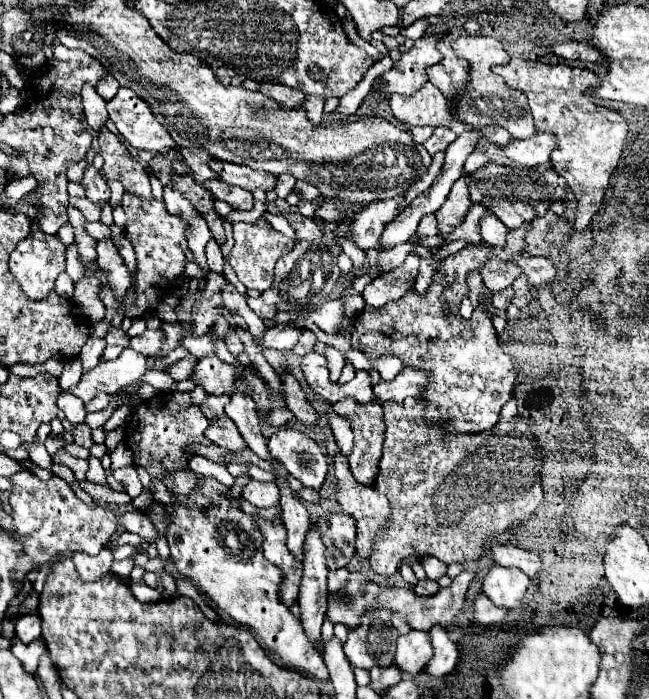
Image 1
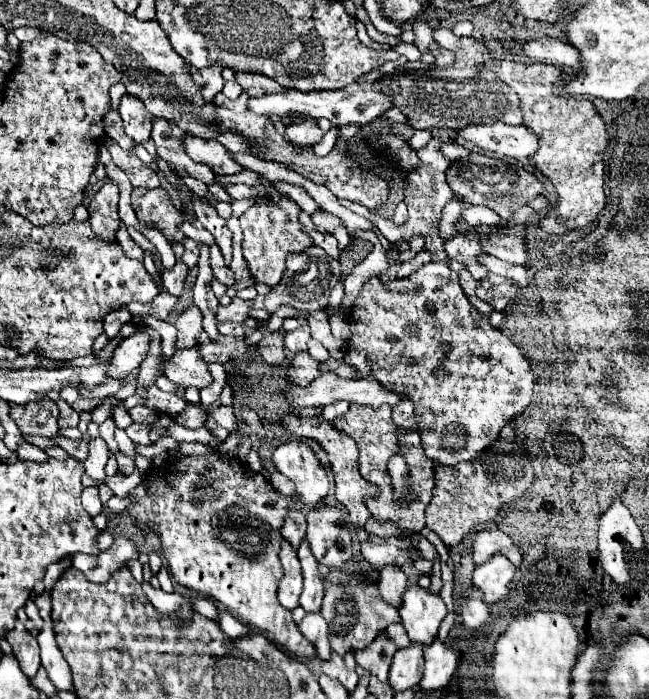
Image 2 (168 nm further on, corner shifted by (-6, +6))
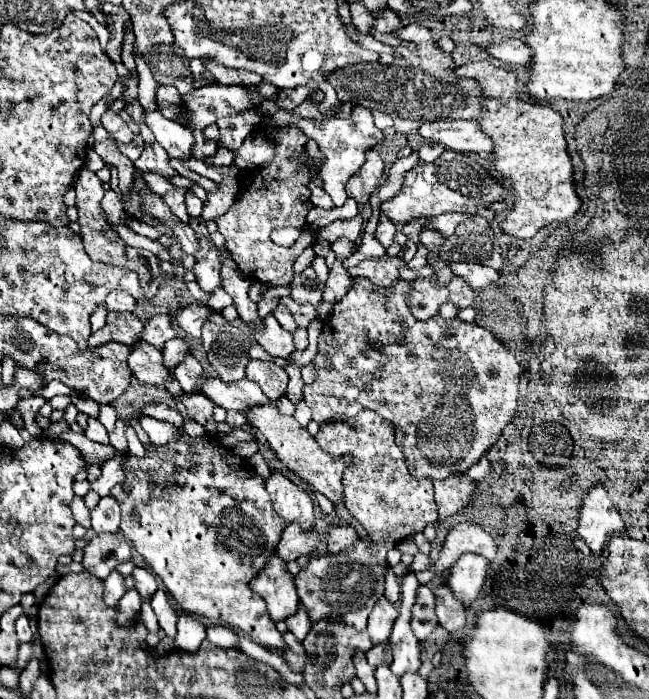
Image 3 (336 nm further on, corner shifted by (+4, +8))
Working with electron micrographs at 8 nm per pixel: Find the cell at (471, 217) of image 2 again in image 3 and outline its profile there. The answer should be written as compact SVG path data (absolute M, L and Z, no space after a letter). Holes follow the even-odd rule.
M442 213L442 215L438 215L436 219L430 219L428 223L426 223L426 227L430 227L430 229L438 229L438 231L442 231L446 237L450 237L450 233L456 229L456 225L460 225L460 223L464 223L464 221L468 221L472 215L468 215L468 213Z

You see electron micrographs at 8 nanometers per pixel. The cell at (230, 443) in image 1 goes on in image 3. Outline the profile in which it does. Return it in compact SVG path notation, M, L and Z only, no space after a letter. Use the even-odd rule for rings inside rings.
M182 393L176 399L180 399L186 405L190 419L194 419L196 423L204 425L204 423L208 423L208 419L212 419L214 403L206 395L202 395L202 393Z

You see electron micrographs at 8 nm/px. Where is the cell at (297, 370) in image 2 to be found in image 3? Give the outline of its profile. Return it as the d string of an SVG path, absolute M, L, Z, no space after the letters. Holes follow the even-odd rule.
M250 361L246 367L246 377L256 381L270 399L284 395L288 385L286 371L272 361Z

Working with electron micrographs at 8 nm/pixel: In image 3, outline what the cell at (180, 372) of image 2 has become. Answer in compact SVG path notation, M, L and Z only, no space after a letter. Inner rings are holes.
M140 341L132 347L128 363L132 373L146 385L164 385L166 381L174 379L174 373L162 361L162 351L146 341Z

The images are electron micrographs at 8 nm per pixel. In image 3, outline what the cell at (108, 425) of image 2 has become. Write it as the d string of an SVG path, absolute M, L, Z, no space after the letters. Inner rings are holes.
M90 421L90 425L84 429L84 435L88 435L88 439L92 439L96 443L110 444L108 432L100 425L100 421Z

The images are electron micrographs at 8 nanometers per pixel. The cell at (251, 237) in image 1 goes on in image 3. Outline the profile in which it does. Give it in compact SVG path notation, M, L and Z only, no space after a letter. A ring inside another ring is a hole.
M286 127L286 129L262 129L266 135L276 143L276 157L254 169L244 177L244 189L238 193L236 201L232 207L216 219L218 231L226 237L226 249L230 251L232 259L240 267L240 271L246 277L252 277L254 281L268 283L268 285L288 285L292 281L292 265L298 259L298 255L314 243L314 237L310 231L306 231L306 211L310 191L306 189L306 183L310 179L308 167L302 163L302 149L308 141L308 137L296 129L296 127ZM298 153L294 161L290 161L290 155ZM276 227L296 227L304 231L292 247L280 247L270 239L272 229Z

